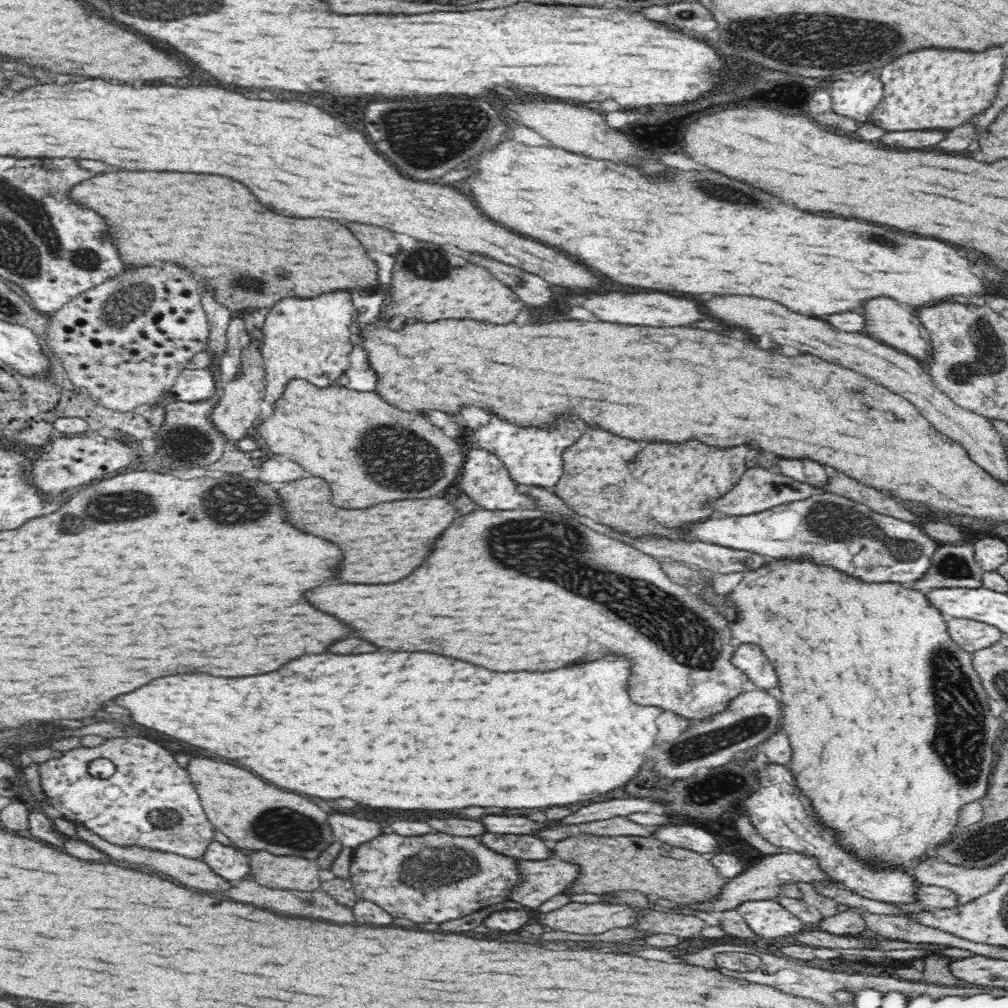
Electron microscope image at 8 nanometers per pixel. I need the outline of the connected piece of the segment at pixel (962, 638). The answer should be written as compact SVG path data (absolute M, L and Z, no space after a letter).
M965 618L946 619L946 631L962 650L971 654L1004 637L995 626Z

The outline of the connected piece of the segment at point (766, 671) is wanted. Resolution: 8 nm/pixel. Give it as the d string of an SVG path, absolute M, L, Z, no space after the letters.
M754 644L740 646L732 656L732 664L762 690L778 686L778 676L774 672L774 666Z

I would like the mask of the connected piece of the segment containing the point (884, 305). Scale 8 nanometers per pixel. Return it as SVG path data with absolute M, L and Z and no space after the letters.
M874 298L870 302L864 302L862 308L864 308L864 318L866 318L861 331L863 334L868 334L873 339L886 343L898 351L908 353L926 368L932 364L933 344L931 344L930 333L918 322L918 316L910 310L910 306L898 304L892 298Z

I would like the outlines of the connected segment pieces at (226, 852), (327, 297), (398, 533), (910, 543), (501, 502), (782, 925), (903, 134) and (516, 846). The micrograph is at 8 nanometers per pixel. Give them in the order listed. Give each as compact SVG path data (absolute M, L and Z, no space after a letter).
M212 842L206 848L204 862L214 870L214 874L218 874L226 880L238 880L250 872L248 858L240 850L222 846L220 842Z
M336 290L308 300L286 298L275 302L265 313L261 355L265 368L266 402L274 406L273 403L282 396L284 386L292 378L304 379L324 388L332 385L350 366L348 354L353 346L350 324L352 314L356 314L350 296L352 294L346 290Z
M304 476L288 482L280 488L280 496L290 524L342 548L344 560L336 580L348 584L386 584L408 576L426 560L434 540L456 518L454 505L446 502L442 495L424 500L396 500L366 510L342 510L328 504L330 486L315 476Z
M820 490L804 500L786 502L762 512L718 519L708 517L674 529L678 529L678 535L688 535L694 540L756 552L776 560L810 558L818 566L834 566L864 582L903 585L916 582L926 574L940 545L919 525L874 512L865 504Z
M462 437L460 441L465 450L465 464L460 472L458 488L464 491L474 504L486 510L534 509L534 499L519 490L517 483L506 471L504 463L495 454L472 445L468 438Z
M776 900L747 901L734 909L761 938L784 938L801 933L807 925Z
M922 128L922 130L896 130L888 131L884 138L878 140L880 146L894 146L894 148L928 148L938 144L948 130L941 128Z
M482 834L476 839L484 846L490 846L490 850L498 850L498 854L506 854L516 860L546 860L552 855L548 848L550 844L532 834Z

